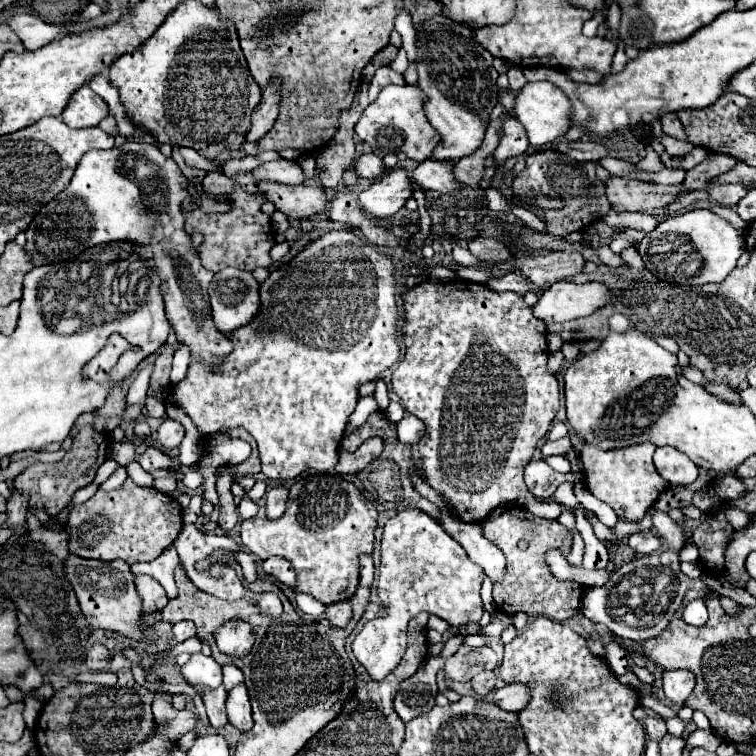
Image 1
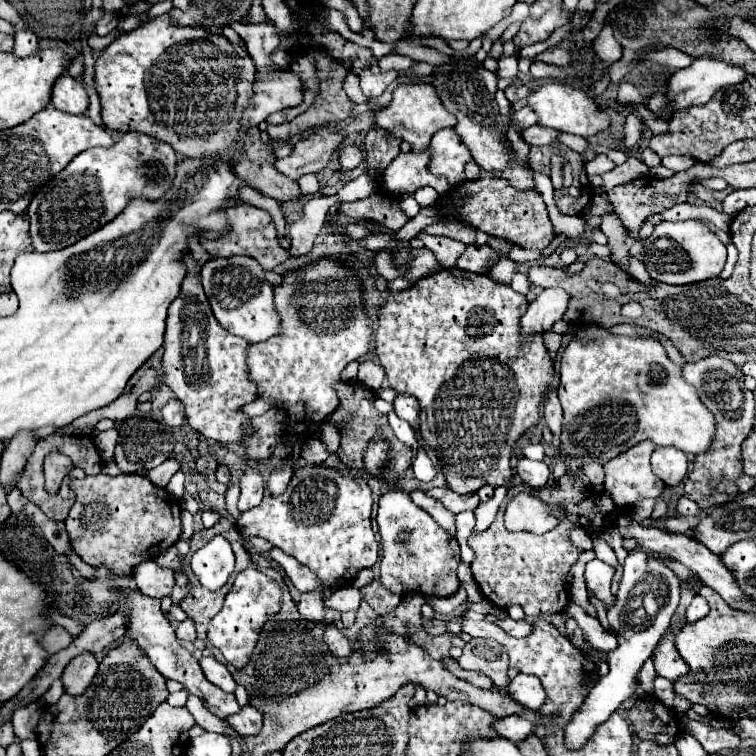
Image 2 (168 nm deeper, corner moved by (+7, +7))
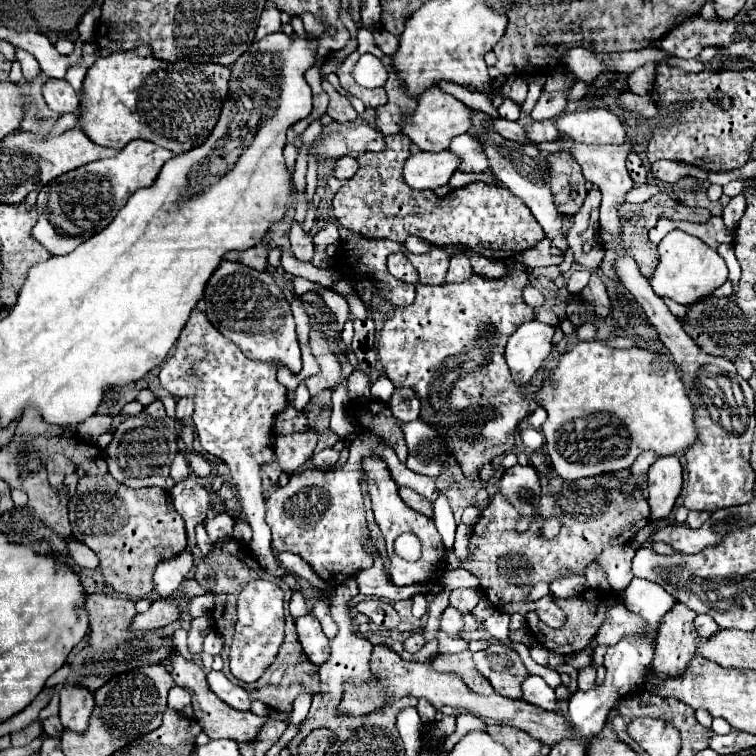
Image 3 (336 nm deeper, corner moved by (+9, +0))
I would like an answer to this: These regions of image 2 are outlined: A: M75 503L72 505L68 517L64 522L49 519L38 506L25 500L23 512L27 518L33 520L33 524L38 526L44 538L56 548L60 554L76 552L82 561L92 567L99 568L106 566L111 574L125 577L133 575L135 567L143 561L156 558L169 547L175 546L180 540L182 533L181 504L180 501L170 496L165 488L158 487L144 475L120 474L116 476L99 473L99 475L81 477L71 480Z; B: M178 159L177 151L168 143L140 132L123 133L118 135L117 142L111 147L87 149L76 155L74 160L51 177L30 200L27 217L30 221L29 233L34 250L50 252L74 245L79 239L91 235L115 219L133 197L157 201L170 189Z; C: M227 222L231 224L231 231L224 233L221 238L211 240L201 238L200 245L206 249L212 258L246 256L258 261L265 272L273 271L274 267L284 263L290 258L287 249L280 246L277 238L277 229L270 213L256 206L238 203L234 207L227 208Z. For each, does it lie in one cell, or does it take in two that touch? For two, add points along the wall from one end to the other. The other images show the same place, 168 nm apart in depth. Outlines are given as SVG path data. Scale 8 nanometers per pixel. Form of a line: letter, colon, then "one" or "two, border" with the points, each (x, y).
A: two, border (64, 522), (65, 530), (74, 551)
B: one
C: one

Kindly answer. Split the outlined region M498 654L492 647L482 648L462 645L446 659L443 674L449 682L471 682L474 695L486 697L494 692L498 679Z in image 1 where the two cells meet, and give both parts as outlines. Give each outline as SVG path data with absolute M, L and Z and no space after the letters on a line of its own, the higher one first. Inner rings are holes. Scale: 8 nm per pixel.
M462 645L457 652L446 659L443 674L449 682L469 682L473 676L487 670L497 671L499 668L498 654L492 647L482 648Z
M487 670L473 676L470 682L474 695L486 697L487 694L494 692L497 679L498 673L493 670Z

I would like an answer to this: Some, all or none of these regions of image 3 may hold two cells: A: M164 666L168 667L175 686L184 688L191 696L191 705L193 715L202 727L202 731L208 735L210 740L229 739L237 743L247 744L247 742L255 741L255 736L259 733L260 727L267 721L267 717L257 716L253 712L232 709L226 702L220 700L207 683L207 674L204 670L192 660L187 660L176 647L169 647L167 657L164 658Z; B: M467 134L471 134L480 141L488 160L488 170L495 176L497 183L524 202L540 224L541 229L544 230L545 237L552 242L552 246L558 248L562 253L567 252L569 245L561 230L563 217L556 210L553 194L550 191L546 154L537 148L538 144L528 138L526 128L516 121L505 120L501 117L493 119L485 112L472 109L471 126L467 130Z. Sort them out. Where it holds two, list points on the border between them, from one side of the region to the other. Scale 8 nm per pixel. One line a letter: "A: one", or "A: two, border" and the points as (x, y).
A: one
B: two, border (493, 119), (492, 127), (497, 133), (519, 143), (532, 144), (536, 147)

